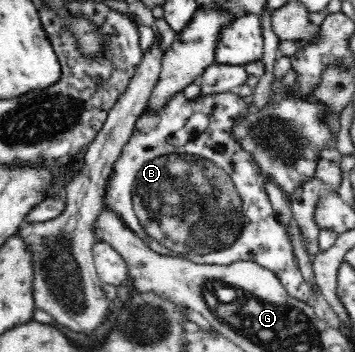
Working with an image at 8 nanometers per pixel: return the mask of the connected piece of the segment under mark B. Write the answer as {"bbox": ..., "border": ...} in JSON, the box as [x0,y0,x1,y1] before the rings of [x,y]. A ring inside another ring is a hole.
{"bbox":[102,93,312,304],"border":[[[183,93],[175,94],[158,111],[158,113],[144,113],[139,116],[135,121],[135,126],[130,135],[130,139],[126,141],[122,151],[120,151],[120,157],[116,159],[114,165],[112,165],[112,171],[108,175],[108,181],[106,181],[106,189],[104,189],[104,203],[102,203],[102,211],[110,209],[112,212],[117,212],[123,219],[123,223],[126,224],[152,251],[159,253],[160,255],[181,256],[184,259],[189,259],[194,263],[204,263],[208,266],[227,266],[234,262],[254,262],[270,271],[275,272],[276,277],[283,283],[284,288],[288,294],[292,297],[303,300],[304,303],[310,304],[310,297],[312,297],[312,291],[310,286],[304,281],[304,277],[298,270],[298,264],[296,258],[292,252],[292,244],[288,239],[288,234],[276,216],[276,212],[270,204],[270,199],[266,195],[264,189],[264,176],[261,167],[257,165],[257,162],[253,161],[252,154],[249,151],[243,149],[240,142],[233,137],[233,120],[237,119],[237,116],[244,116],[248,111],[248,102],[243,99],[243,96],[238,94],[218,93],[215,95],[199,95],[194,100],[187,99]],[[194,113],[202,113],[206,115],[206,121],[202,125],[202,131],[192,131],[188,127],[190,119]],[[218,145],[224,145],[226,150],[223,153],[216,152]]]}

